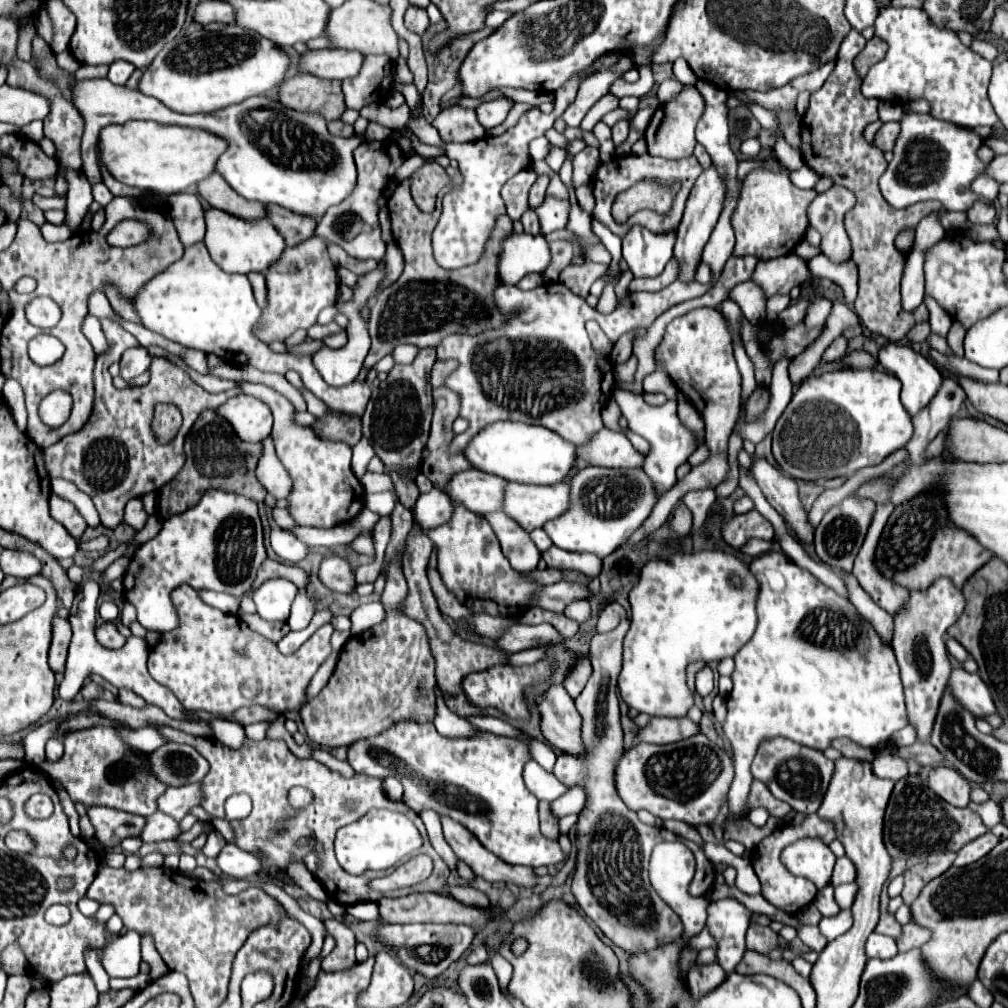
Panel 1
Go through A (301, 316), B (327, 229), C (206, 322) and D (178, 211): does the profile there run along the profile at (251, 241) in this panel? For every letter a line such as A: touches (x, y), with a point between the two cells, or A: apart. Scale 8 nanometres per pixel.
A: touches (275, 259)
B: apart
C: touches (218, 264)
D: touches (204, 225)

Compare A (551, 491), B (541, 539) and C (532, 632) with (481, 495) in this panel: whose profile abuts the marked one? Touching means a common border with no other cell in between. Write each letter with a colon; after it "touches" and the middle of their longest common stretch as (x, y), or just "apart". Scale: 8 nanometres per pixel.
A: touches (501, 495)
B: apart
C: apart

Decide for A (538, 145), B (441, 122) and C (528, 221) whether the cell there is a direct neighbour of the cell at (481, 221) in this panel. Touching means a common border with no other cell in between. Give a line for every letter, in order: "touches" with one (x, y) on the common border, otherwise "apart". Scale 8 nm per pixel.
A: touches (528, 144)
B: touches (453, 142)
C: apart

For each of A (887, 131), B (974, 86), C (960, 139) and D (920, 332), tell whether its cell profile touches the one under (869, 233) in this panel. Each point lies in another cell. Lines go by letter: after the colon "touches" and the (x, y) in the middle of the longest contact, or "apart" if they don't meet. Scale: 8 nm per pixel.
A: touches (878, 148)
B: touches (864, 94)
C: touches (905, 207)
D: touches (914, 325)

